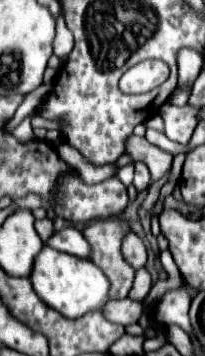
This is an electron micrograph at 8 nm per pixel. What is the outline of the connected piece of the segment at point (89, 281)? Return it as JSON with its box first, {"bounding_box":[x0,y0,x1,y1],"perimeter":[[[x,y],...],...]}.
{"bounding_box":[31,246,109,318],"perimeter":[[[43,246],[39,256],[35,256],[35,272],[31,272],[31,284],[45,304],[67,318],[79,318],[89,310],[101,310],[101,306],[109,300],[109,280],[91,260],[83,260],[47,246]]]}

